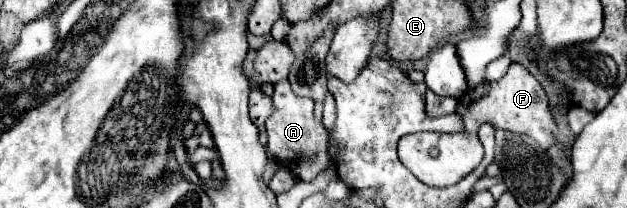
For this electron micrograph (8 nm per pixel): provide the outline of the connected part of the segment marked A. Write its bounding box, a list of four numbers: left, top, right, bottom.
[265,79,331,181]

